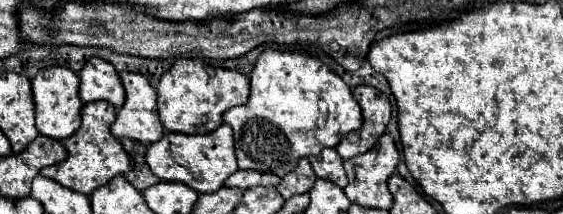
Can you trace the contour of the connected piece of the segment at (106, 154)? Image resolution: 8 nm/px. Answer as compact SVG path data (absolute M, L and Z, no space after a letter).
M103 101L87 103L81 111L81 119L83 119L81 127L71 137L61 141L67 149L67 159L63 163L43 169L41 175L61 183L67 189L91 195L97 187L107 185L115 175L131 171L131 157L127 155L119 139L115 139L109 131L111 123L115 121L115 109L109 103L103 103Z

